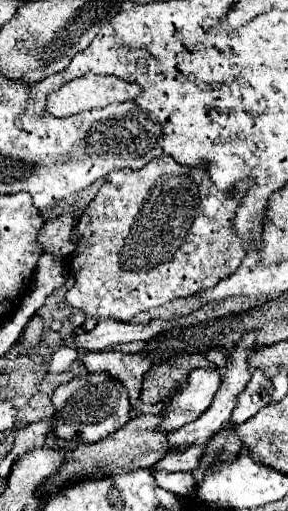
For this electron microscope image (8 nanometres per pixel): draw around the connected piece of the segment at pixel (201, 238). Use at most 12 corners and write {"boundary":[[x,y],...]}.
{"boundary":[[159,156],[79,218],[65,298],[129,322],[229,278],[247,182]]}

